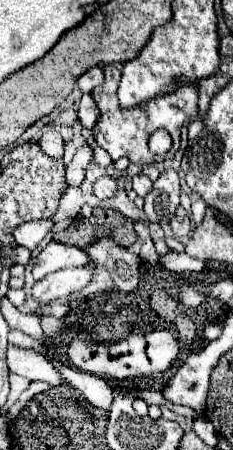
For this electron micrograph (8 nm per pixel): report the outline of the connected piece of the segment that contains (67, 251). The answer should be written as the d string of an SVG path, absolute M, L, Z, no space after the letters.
M50 242L46 248L40 250L32 266L32 276L34 280L42 280L50 272L70 268L70 266L84 266L86 262L88 262L88 254L84 250L68 244Z

